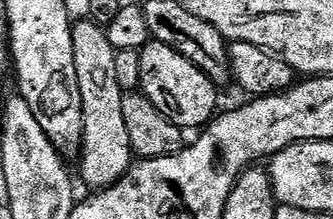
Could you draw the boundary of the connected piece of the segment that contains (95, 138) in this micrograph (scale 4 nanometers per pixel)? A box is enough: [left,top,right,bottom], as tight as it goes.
[72,19,135,191]

